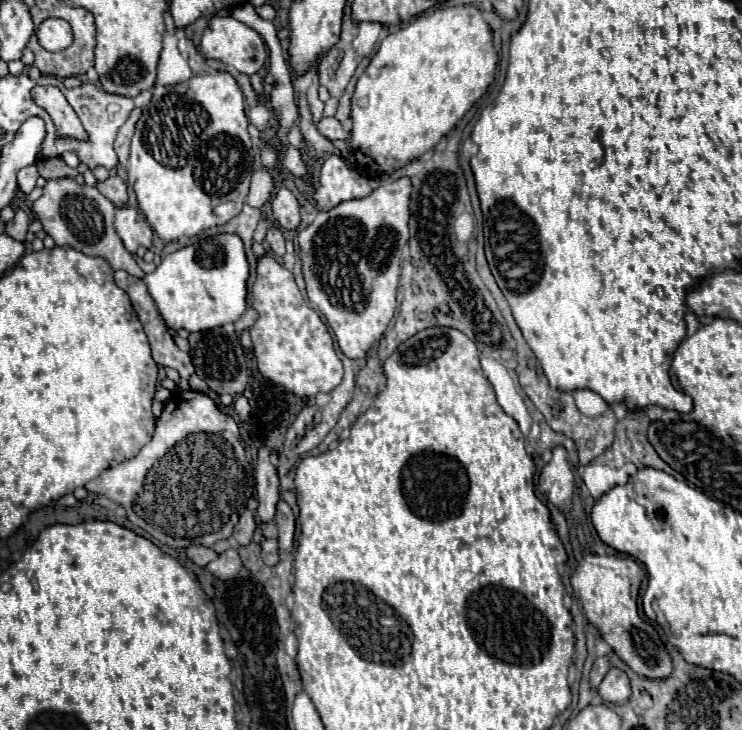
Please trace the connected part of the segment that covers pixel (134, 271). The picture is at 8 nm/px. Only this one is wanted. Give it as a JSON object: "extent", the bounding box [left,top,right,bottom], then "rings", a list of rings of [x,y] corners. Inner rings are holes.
{"extent":[32,178,144,278],"rings":[[[70,178],[48,180],[48,184],[44,186],[44,194],[34,202],[32,210],[42,222],[44,232],[54,238],[56,246],[72,246],[78,252],[84,252],[86,256],[108,260],[108,264],[112,264],[112,270],[126,270],[128,274],[138,278],[144,276],[142,268],[124,248],[120,236],[114,230],[114,212],[116,212],[114,204],[108,198],[104,198],[98,192],[98,188],[80,186],[76,180]]]}

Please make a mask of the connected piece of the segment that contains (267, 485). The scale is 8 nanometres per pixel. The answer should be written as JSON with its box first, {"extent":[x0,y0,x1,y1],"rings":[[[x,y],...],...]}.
{"extent":[256,448,280,522],"rings":[[[258,448],[258,462],[256,462],[256,498],[258,498],[258,516],[262,522],[274,518],[276,504],[280,500],[278,488],[278,472],[276,466],[270,462],[270,448]]]}

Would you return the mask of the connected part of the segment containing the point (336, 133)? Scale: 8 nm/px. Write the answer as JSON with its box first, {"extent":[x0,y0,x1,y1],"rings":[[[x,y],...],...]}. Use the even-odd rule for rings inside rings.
{"extent":[318,118,350,142],"rings":[[[322,118],[322,120],[318,122],[318,130],[320,130],[326,138],[330,138],[332,142],[334,142],[334,140],[348,140],[348,138],[350,138],[350,132],[346,132],[336,118]]]}

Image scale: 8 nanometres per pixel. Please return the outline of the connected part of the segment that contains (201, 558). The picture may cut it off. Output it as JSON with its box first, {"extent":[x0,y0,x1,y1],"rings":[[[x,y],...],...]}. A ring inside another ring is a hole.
{"extent":[186,546,218,566],"rings":[[[188,546],[186,548],[186,556],[198,566],[206,566],[208,562],[216,560],[218,554],[212,548],[206,548],[206,546]]]}

